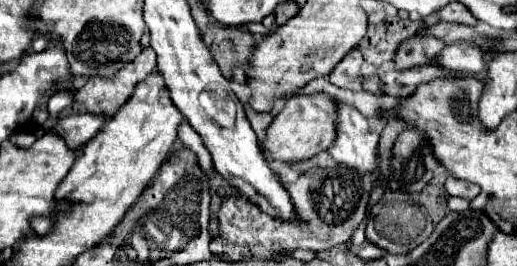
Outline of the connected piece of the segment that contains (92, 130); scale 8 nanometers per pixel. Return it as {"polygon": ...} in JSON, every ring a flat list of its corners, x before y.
{"polygon":[[79,113,79,115,57,119,53,125,53,133,63,137,69,149,79,149,99,133,103,123,105,123,105,117,101,115]]}

